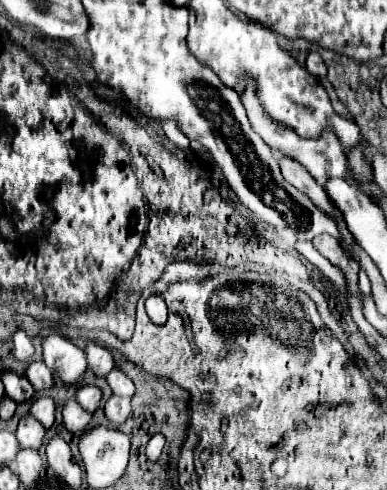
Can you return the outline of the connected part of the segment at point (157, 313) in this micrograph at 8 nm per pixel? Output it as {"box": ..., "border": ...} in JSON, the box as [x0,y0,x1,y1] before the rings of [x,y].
{"box":[146,293,166,325],"border":[[[158,293],[150,295],[150,297],[146,299],[146,311],[148,311],[148,317],[150,317],[154,323],[162,325],[162,323],[166,321],[166,303],[164,303],[164,297],[158,295]]]}

